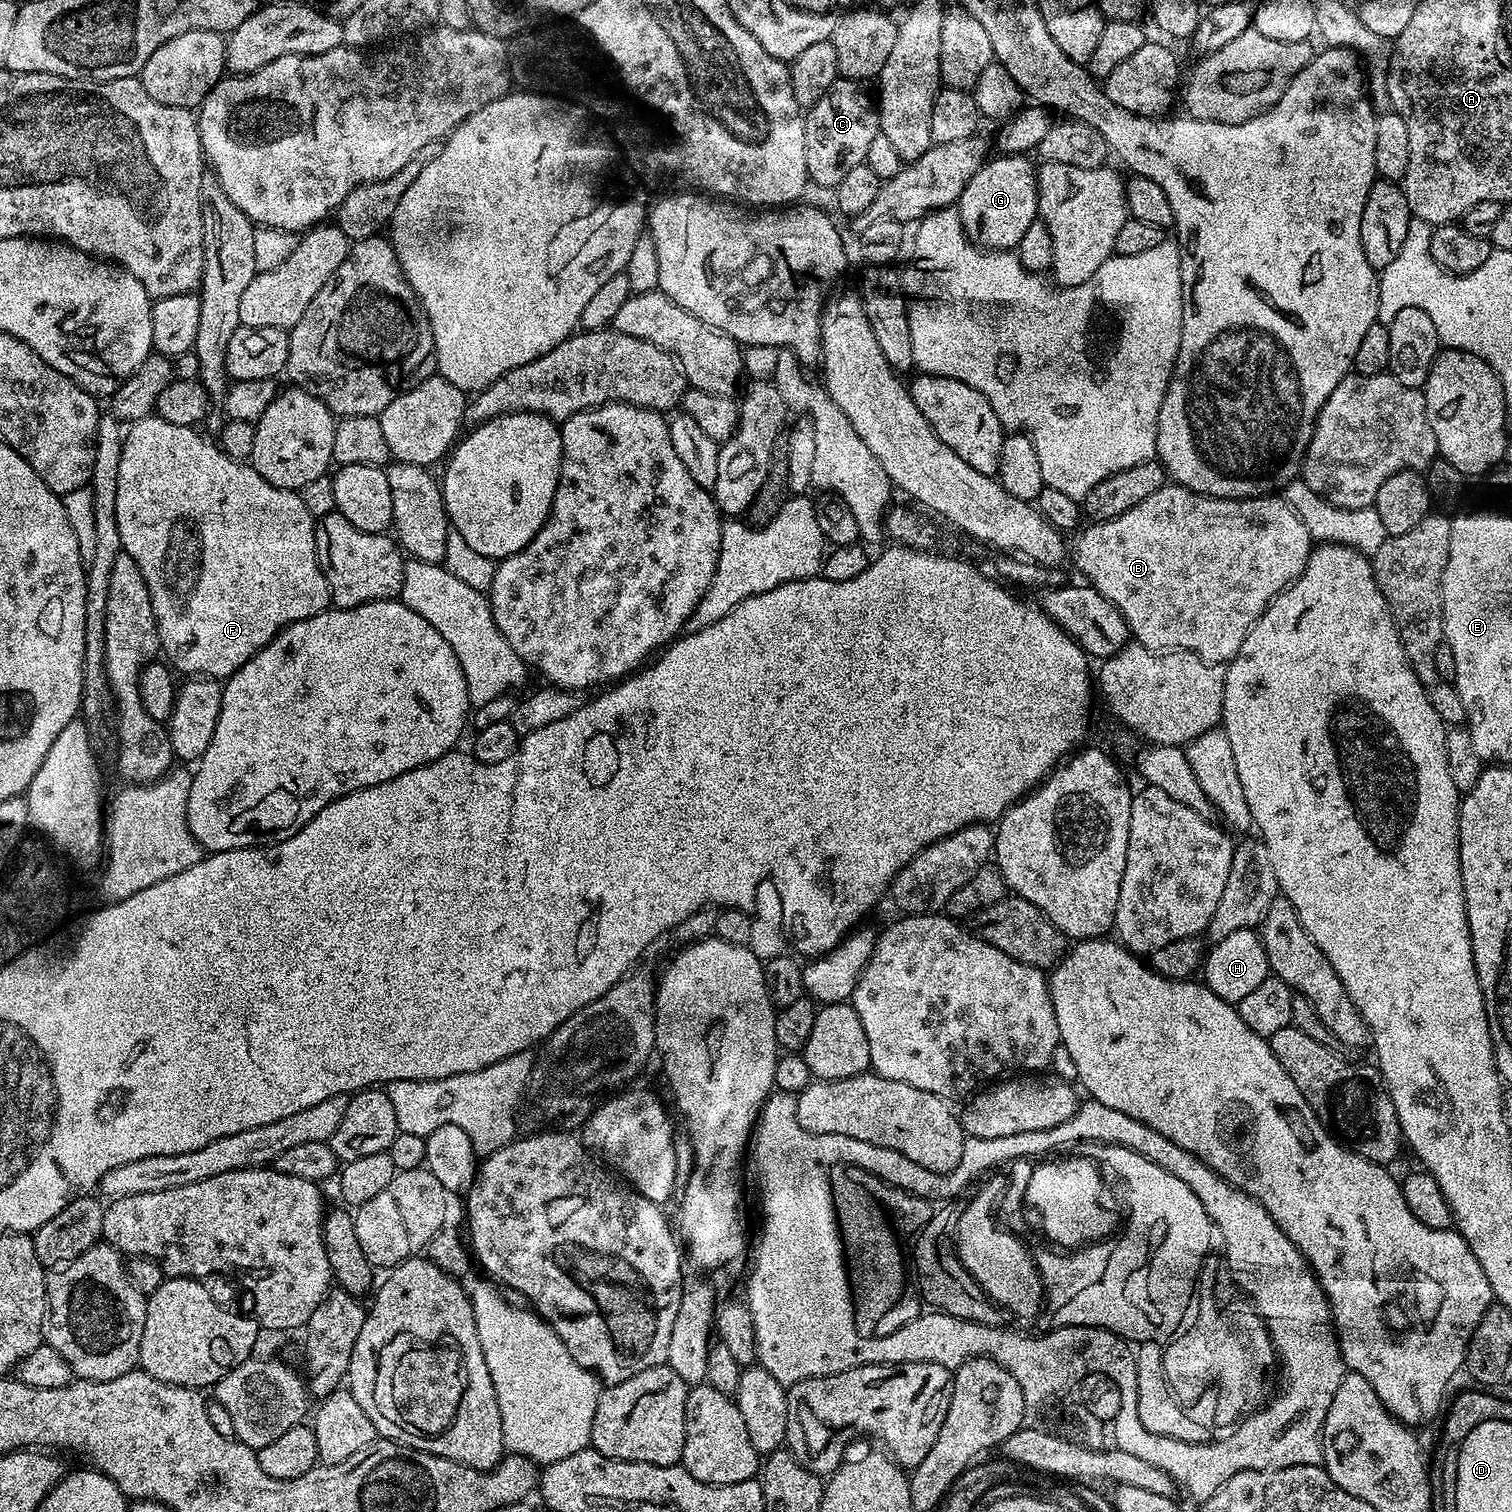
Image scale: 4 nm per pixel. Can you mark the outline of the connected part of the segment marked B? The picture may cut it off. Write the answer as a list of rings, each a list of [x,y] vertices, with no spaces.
[[[1166,482],[1161,488],[1154,490],[1154,494],[1150,494],[1150,498],[1138,502],[1138,506],[1130,506],[1130,510],[1126,510],[1126,514],[1118,514],[1109,520],[1098,520],[1087,526],[1081,527],[1071,537],[1070,560],[1076,563],[1077,570],[1085,576],[1083,579],[1118,608],[1122,618],[1128,624],[1131,639],[1156,653],[1167,652],[1169,649],[1192,651],[1198,658],[1202,658],[1208,663],[1223,665],[1227,665],[1240,653],[1242,642],[1246,642],[1254,622],[1268,609],[1269,604],[1279,592],[1283,592],[1288,585],[1294,583],[1304,573],[1304,568],[1308,565],[1308,558],[1314,547],[1312,535],[1306,530],[1302,518],[1298,518],[1295,510],[1284,501],[1283,495],[1269,494],[1245,500],[1227,500],[1226,498],[1203,496],[1194,490],[1183,488],[1175,482]]]

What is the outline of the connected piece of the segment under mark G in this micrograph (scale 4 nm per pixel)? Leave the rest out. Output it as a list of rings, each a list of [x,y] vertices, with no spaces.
[[[1000,154],[989,159],[966,182],[962,190],[960,199],[956,201],[954,207],[956,213],[960,215],[960,225],[964,227],[964,234],[973,244],[993,252],[1002,252],[1015,249],[1018,242],[1022,242],[1022,234],[1026,234],[1026,229],[1038,219],[1040,210],[1040,190],[1036,186],[1037,165],[1028,161],[1029,157],[1024,154]]]

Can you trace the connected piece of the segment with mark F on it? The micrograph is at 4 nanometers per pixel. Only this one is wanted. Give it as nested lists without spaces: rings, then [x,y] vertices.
[[[155,414],[135,421],[127,429],[122,446],[122,462],[118,462],[118,534],[121,549],[130,554],[134,562],[138,562],[138,570],[142,570],[142,578],[150,590],[150,606],[154,606],[163,659],[177,673],[185,672],[183,675],[188,678],[227,678],[252,659],[260,649],[275,640],[276,635],[283,632],[288,625],[297,624],[299,620],[308,620],[319,612],[329,611],[332,591],[316,556],[317,521],[310,514],[310,510],[306,510],[306,502],[302,502],[299,491],[279,489],[278,486],[271,485],[250,463],[231,460],[222,451],[219,443],[212,441],[211,444],[207,435],[199,436],[196,432],[199,431],[195,427],[174,426],[174,422],[166,422]]]

